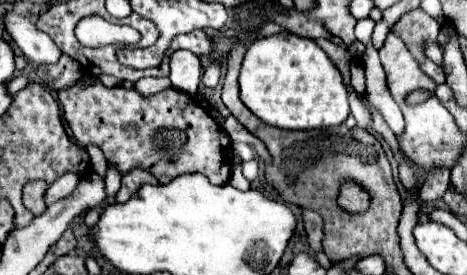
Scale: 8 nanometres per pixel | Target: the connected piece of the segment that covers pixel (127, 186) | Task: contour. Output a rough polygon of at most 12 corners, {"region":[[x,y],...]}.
{"region":[[145,170],[121,178],[117,202],[127,202],[143,184],[159,184]]}

